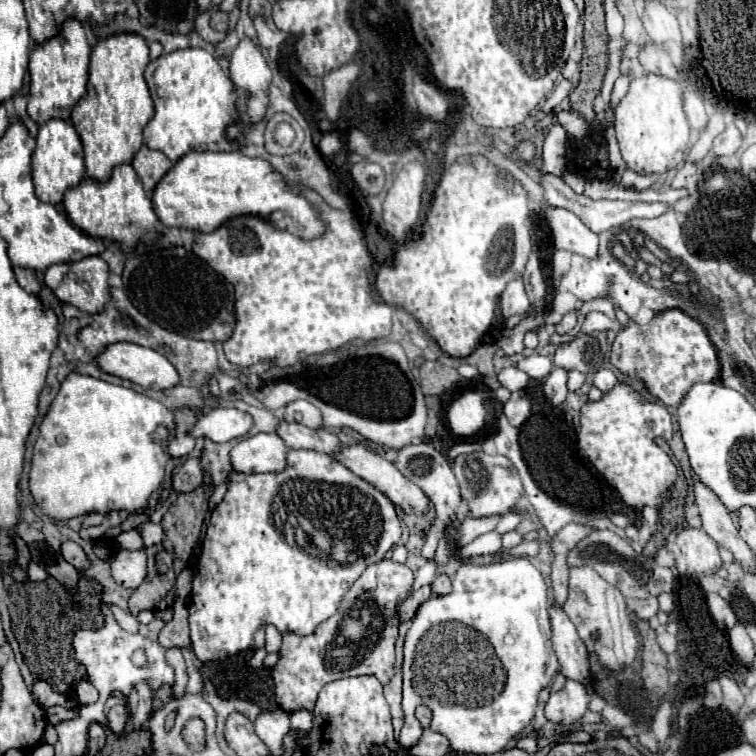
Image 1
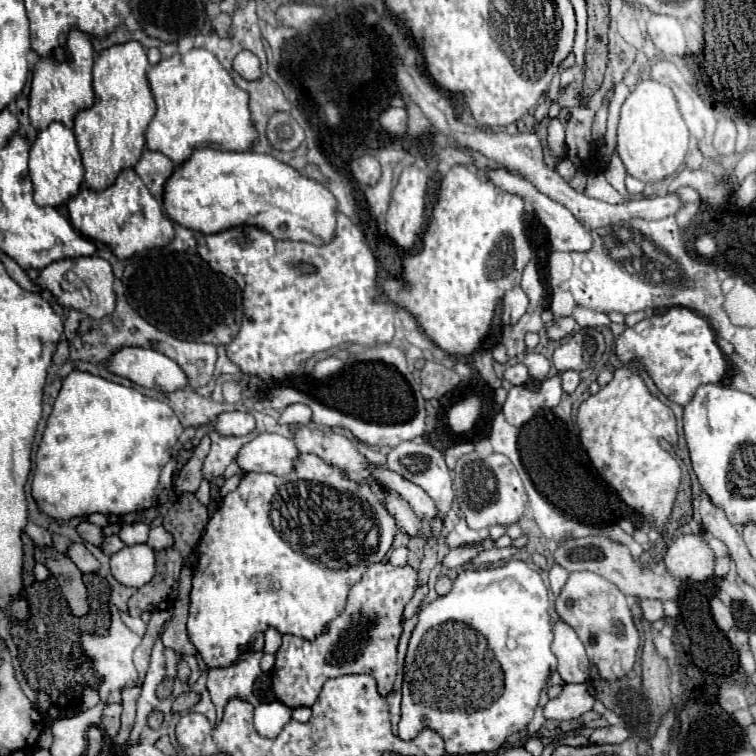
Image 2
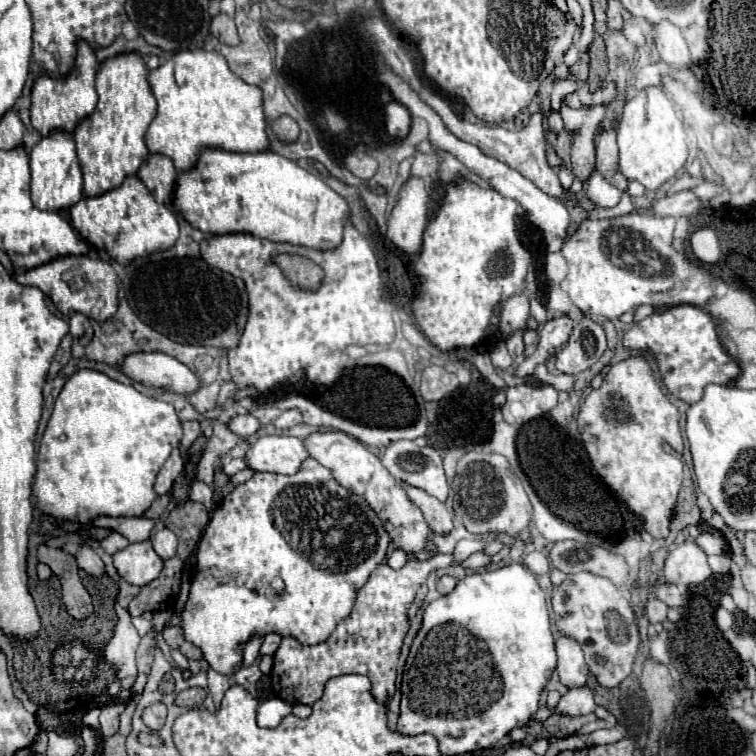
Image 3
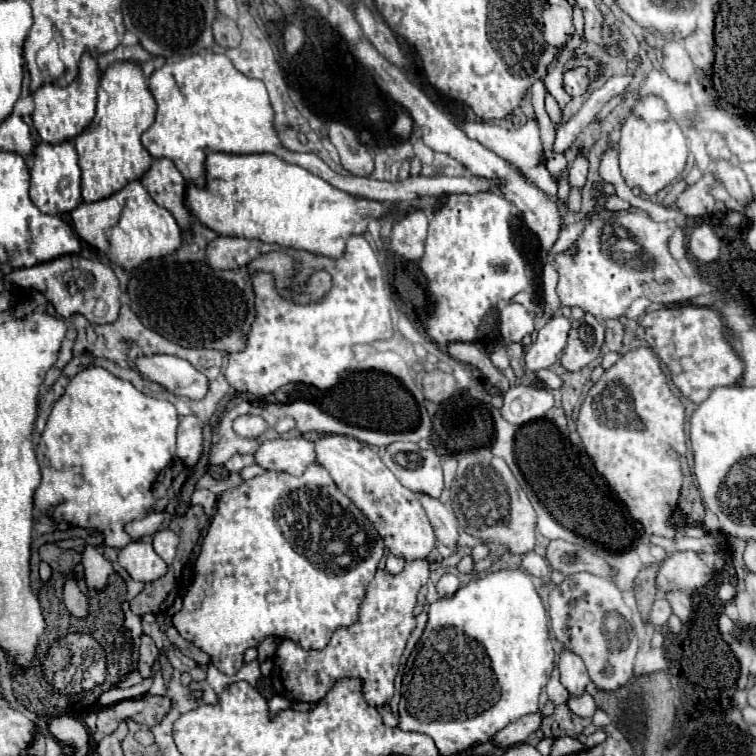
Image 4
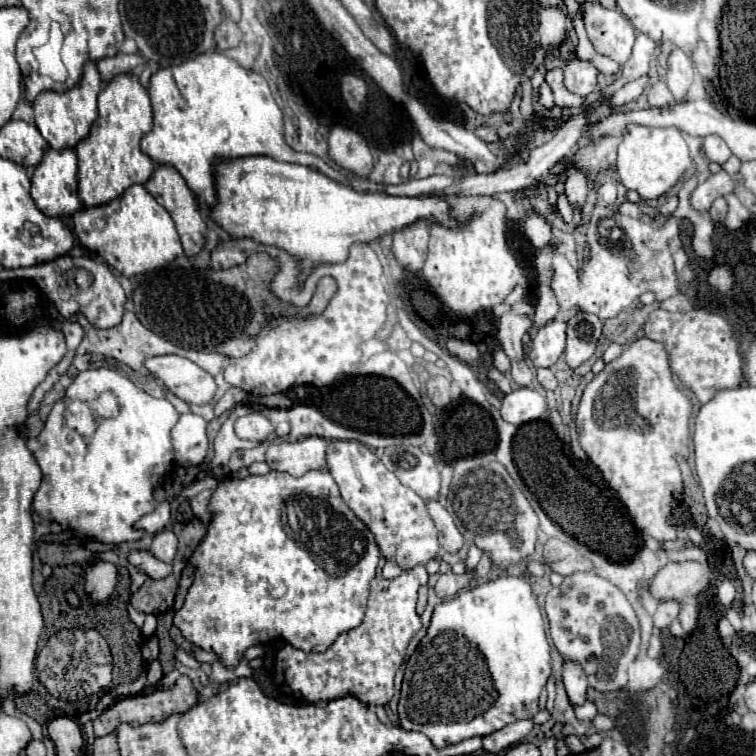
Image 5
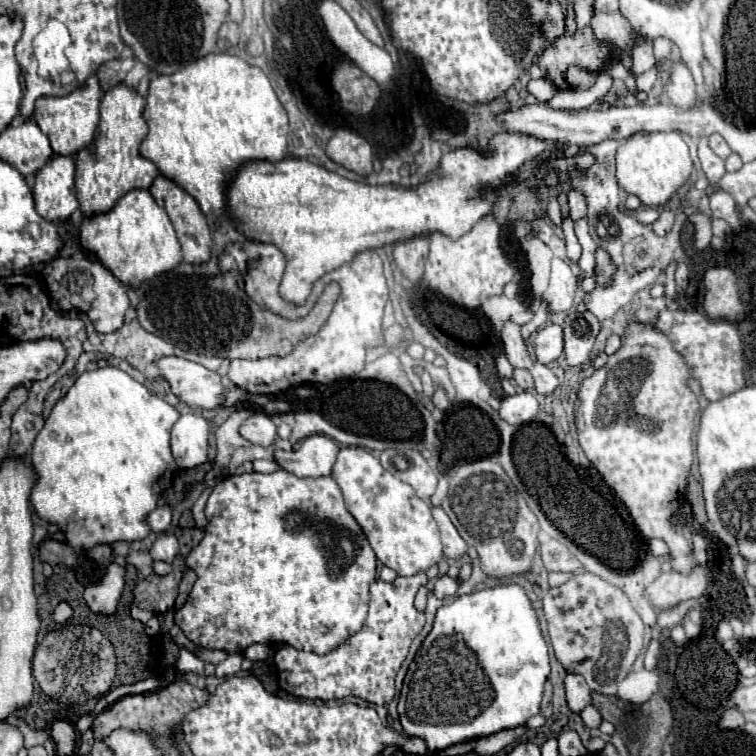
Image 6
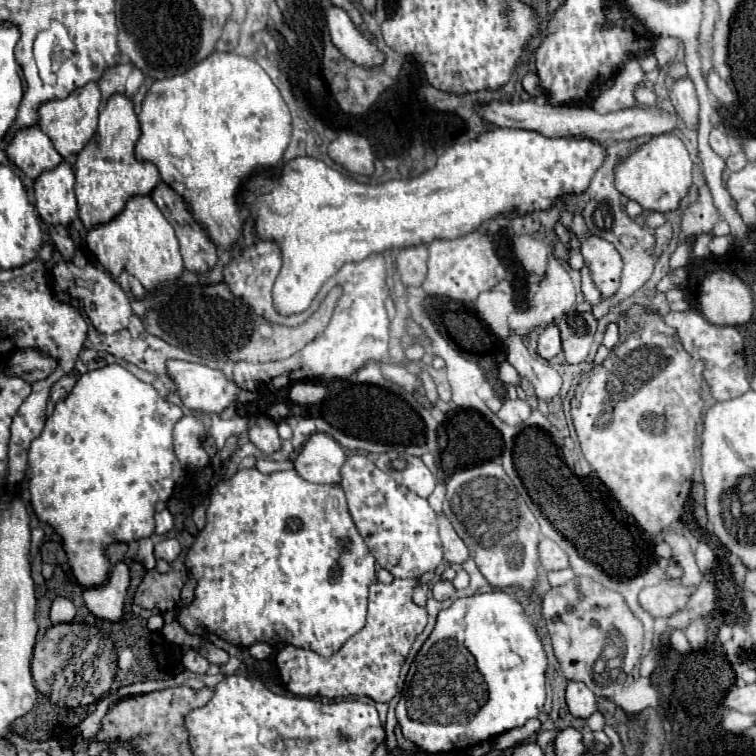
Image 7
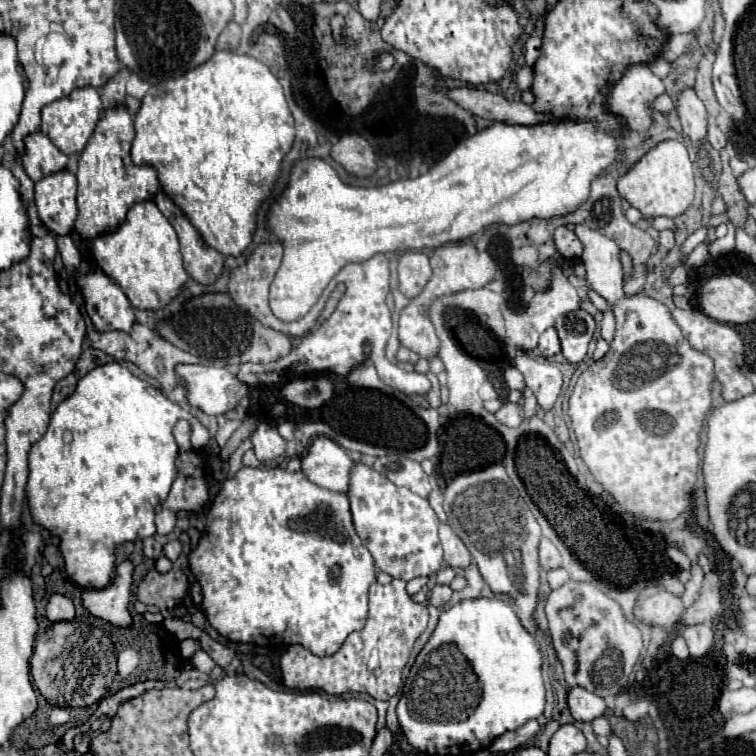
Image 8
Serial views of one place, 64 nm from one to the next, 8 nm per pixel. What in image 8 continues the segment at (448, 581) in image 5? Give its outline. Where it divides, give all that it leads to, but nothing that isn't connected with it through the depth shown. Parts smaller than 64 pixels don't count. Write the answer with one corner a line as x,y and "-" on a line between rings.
436,584
434,588
432,588
432,594
430,594
430,604
434,604
434,606
444,606
450,598
452,598
452,588
450,586
442,586
442,584

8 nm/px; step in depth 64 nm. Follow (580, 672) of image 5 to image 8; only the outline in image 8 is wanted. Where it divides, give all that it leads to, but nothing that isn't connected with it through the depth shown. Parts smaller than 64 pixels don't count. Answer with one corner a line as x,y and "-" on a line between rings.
574,686
568,692
568,708
570,708
570,714
574,716
574,720
592,722
594,718
604,714
606,702
602,698
598,698
594,692

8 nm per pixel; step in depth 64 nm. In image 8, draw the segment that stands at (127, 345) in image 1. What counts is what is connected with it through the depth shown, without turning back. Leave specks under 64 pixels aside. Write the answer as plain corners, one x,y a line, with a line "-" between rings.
178,364
176,374
180,380
184,380
188,404
214,416
232,410
248,392
248,386
238,382
238,378
226,368

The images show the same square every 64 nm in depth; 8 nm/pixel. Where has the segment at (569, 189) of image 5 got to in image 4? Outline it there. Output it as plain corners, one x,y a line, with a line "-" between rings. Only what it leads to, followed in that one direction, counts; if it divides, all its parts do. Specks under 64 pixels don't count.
578,154
576,160
572,162
570,170
568,170
568,182
570,182
570,186
582,188
584,182
586,182
586,174
588,174
588,158
584,154

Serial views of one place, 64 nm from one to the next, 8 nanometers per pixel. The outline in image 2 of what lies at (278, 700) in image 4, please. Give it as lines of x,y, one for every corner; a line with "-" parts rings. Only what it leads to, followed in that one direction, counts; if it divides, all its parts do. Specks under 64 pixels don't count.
282,702
260,704
254,712
254,728
264,738
276,738
290,722
292,710

